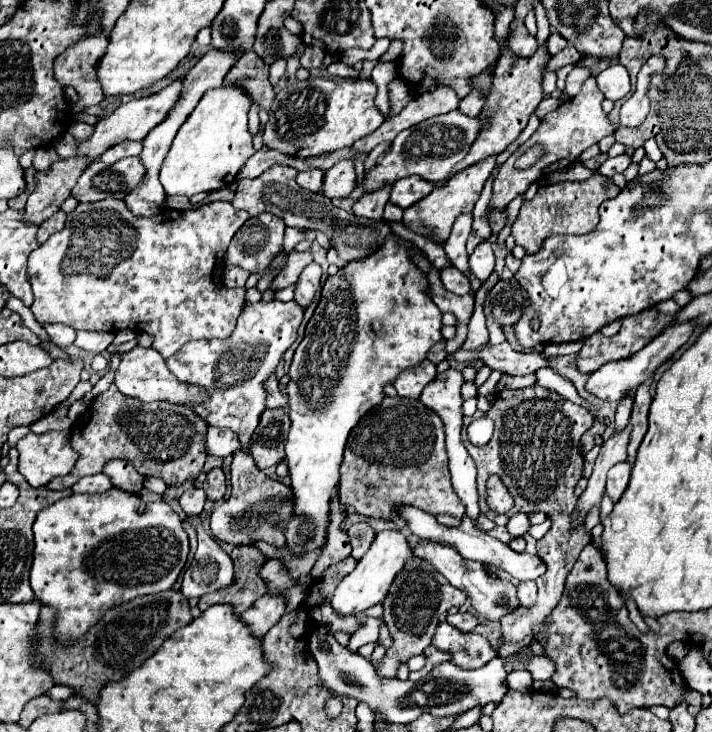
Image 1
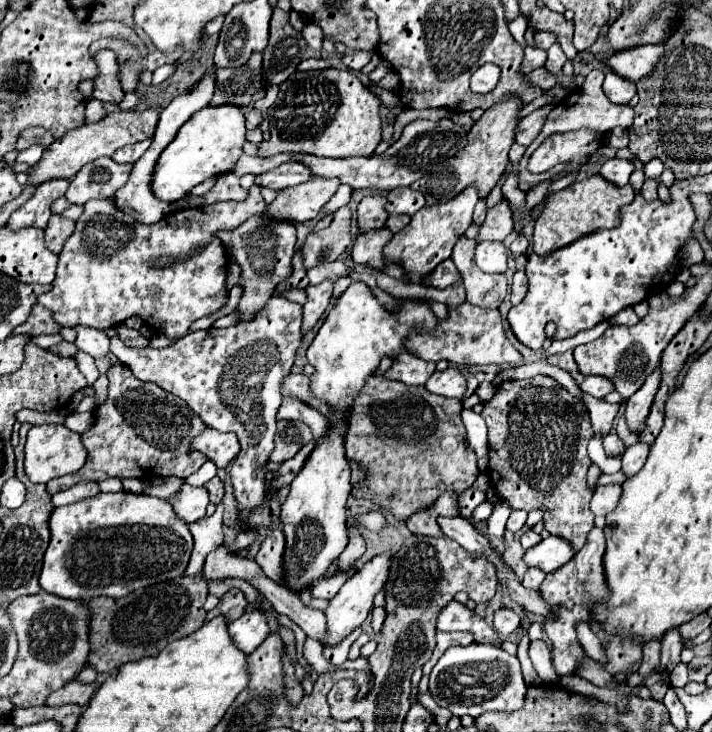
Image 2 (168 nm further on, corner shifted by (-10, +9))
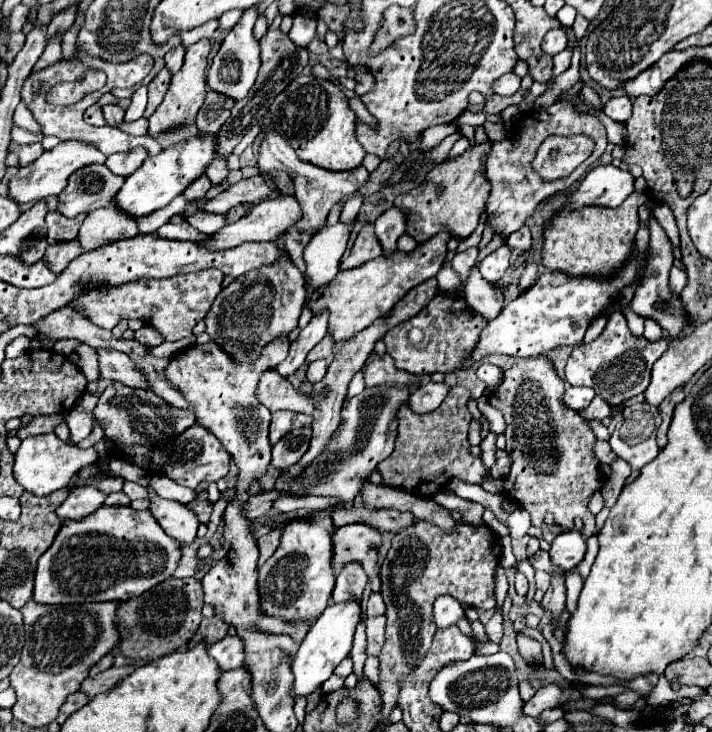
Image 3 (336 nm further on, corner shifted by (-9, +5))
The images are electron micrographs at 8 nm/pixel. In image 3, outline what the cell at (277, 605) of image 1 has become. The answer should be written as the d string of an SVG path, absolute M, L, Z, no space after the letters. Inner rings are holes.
M226 635L222 641L216 641L214 645L210 645L208 655L216 659L216 663L220 665L222 671L240 667L246 657L244 641L238 635Z

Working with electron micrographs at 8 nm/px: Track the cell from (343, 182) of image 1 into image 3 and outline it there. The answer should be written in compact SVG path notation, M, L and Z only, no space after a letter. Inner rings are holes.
M280 193L276 199L266 199L258 203L248 215L244 215L236 223L226 225L220 231L216 231L214 237L210 239L210 247L236 247L238 243L246 243L246 241L276 241L300 221L302 221L302 207L298 199L294 195Z

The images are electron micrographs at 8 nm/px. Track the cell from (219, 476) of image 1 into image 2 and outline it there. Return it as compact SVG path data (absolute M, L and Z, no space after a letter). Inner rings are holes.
M213 477L213 479L207 481L203 487L205 487L207 493L209 493L209 501L211 501L213 505L217 505L217 503L221 501L221 497L223 497L223 483L219 481L219 477Z

